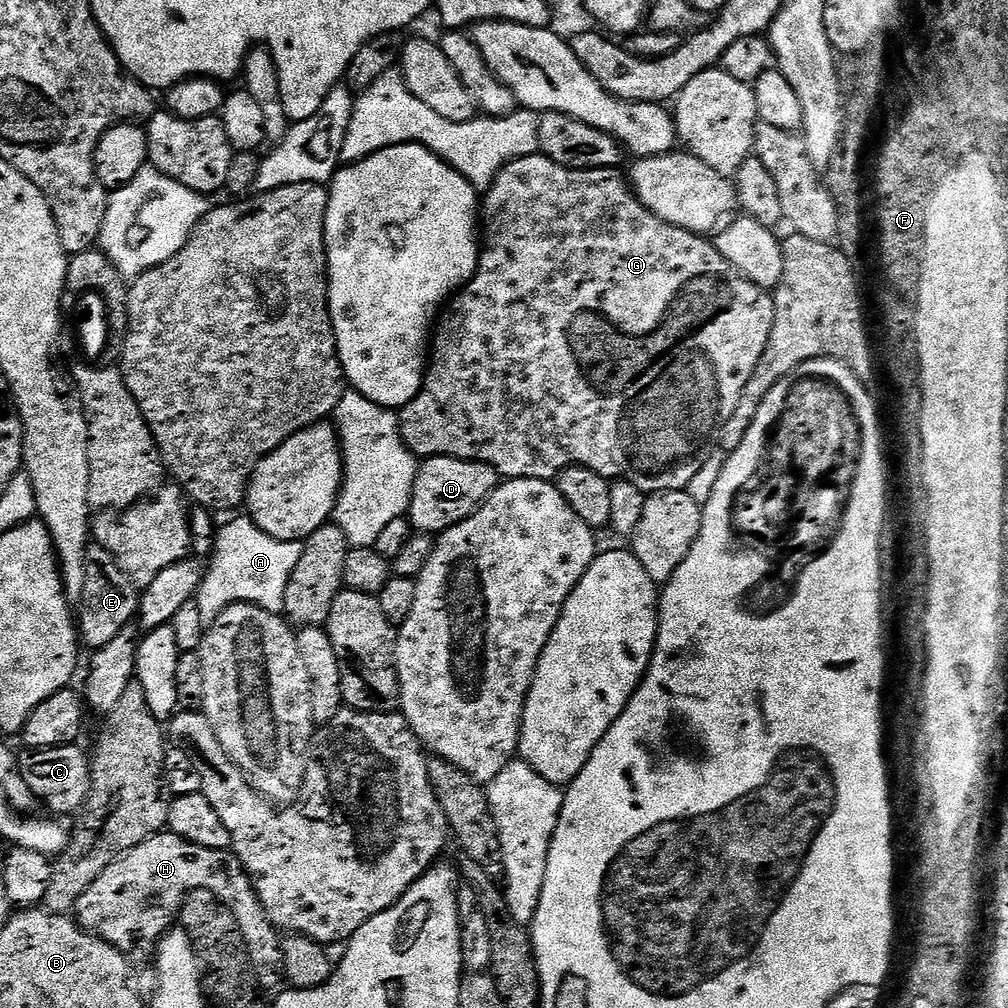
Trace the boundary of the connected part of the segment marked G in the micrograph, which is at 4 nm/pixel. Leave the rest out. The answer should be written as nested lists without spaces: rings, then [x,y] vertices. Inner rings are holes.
[[[537,154],[511,160],[494,178],[494,182],[482,196],[483,244],[476,273],[459,292],[455,293],[454,299],[443,309],[442,315],[435,325],[434,335],[430,340],[430,363],[424,374],[424,384],[418,390],[415,398],[398,412],[400,433],[404,439],[404,444],[412,451],[413,456],[417,458],[449,456],[459,460],[482,462],[491,466],[501,477],[510,480],[547,480],[552,482],[566,469],[577,467],[594,470],[598,474],[608,477],[609,481],[634,482],[634,486],[638,486],[638,490],[642,490],[645,494],[683,492],[687,489],[690,478],[694,478],[694,474],[698,474],[702,462],[708,457],[710,448],[708,443],[711,440],[713,443],[719,437],[720,427],[724,425],[726,418],[730,418],[730,414],[734,414],[734,406],[738,406],[738,398],[742,398],[742,390],[746,390],[746,382],[750,382],[750,374],[754,374],[754,366],[758,366],[758,358],[762,358],[762,350],[766,350],[766,342],[770,338],[770,330],[774,326],[773,293],[758,287],[757,284],[750,282],[742,274],[738,274],[738,270],[734,270],[734,266],[730,266],[730,262],[726,262],[726,258],[722,258],[722,254],[716,249],[715,243],[711,239],[695,232],[688,232],[685,228],[668,224],[650,210],[646,210],[646,206],[642,206],[642,202],[632,191],[629,177],[625,173],[623,176],[622,173],[620,168],[578,170],[577,168],[558,166],[558,162],[554,162],[542,154]]]

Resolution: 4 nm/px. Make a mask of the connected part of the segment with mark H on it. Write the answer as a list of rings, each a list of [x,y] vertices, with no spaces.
[[[170,830],[146,838],[138,846],[131,848],[125,856],[119,856],[114,863],[106,866],[106,870],[102,870],[98,878],[94,878],[86,894],[78,898],[74,909],[74,919],[84,931],[99,936],[122,953],[131,953],[131,948],[136,948],[140,944],[141,958],[151,961],[160,937],[177,923],[184,899],[194,890],[210,890],[232,911],[244,935],[244,942],[248,946],[248,953],[256,971],[257,984],[264,990],[276,987],[279,989],[281,987],[279,984],[283,985],[286,980],[284,955],[280,945],[281,933],[272,925],[258,894],[252,889],[252,880],[248,877],[248,871],[245,870],[236,853],[229,849],[214,850],[206,846],[198,846]]]

